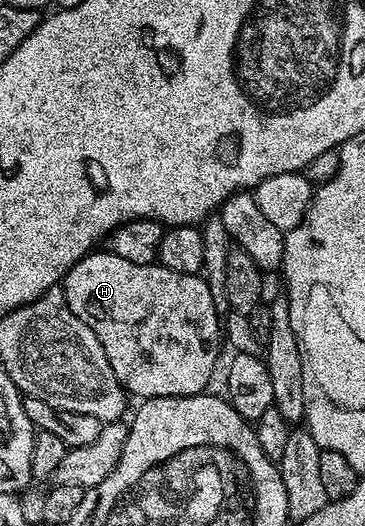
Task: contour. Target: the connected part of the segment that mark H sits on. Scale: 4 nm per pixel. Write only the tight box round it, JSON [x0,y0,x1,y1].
[62,250,222,398]

